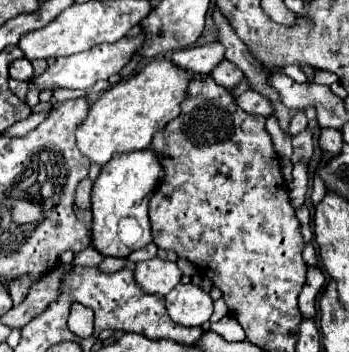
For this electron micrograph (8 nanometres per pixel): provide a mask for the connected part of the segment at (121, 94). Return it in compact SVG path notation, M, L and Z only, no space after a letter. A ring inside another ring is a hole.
M155 58L129 80L121 80L119 84L111 86L97 102L93 102L87 120L77 128L79 150L91 162L103 166L115 154L149 148L153 134L163 130L167 122L179 116L179 104L187 98L191 78L195 78L195 74L183 72L183 68L171 60Z

